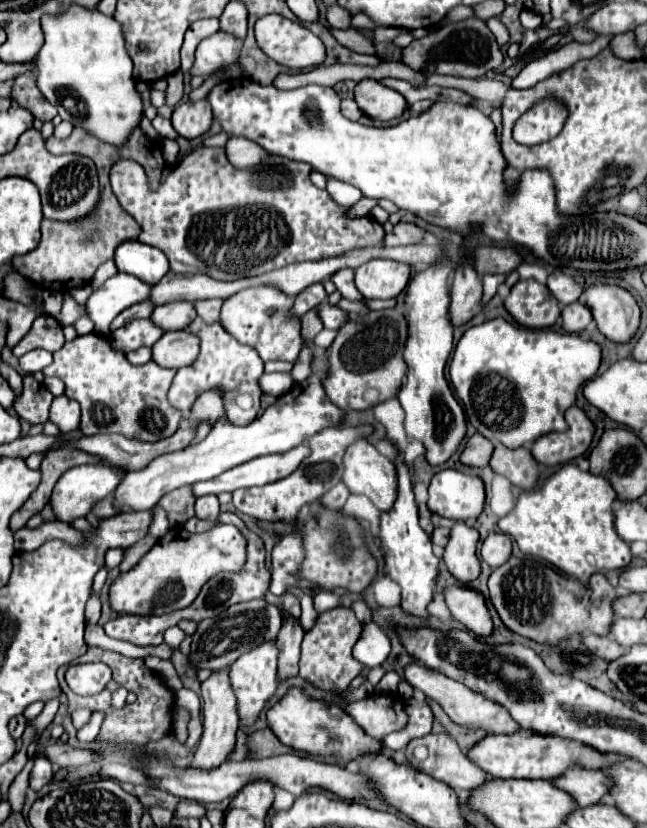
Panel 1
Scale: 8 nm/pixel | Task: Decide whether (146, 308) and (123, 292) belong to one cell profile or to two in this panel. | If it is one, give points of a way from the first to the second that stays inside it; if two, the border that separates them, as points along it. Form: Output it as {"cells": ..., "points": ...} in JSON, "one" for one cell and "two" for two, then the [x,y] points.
{"cells":"two","points":[[111,333],[110,324],[120,312],[127,310],[134,304],[150,299]]}

